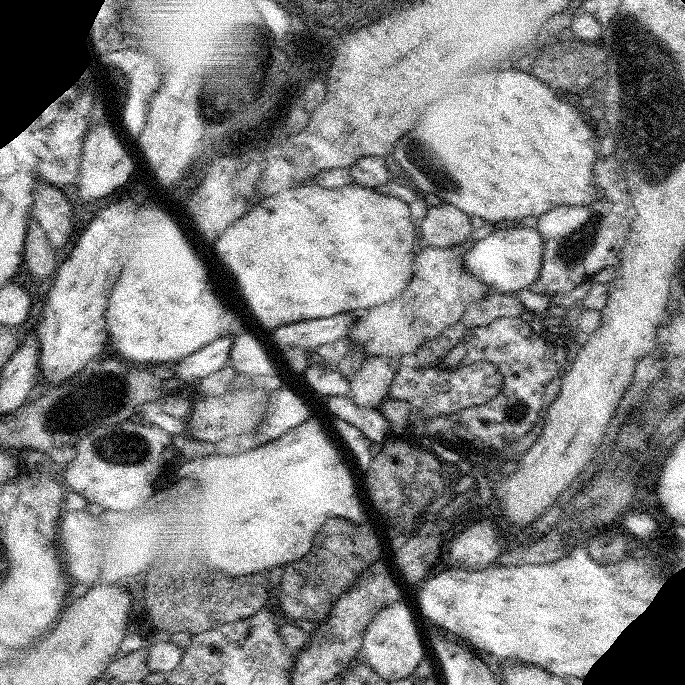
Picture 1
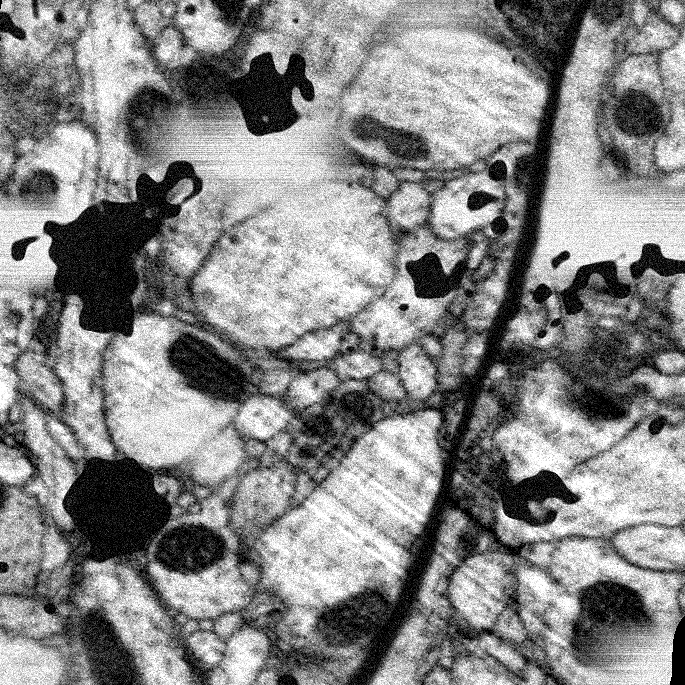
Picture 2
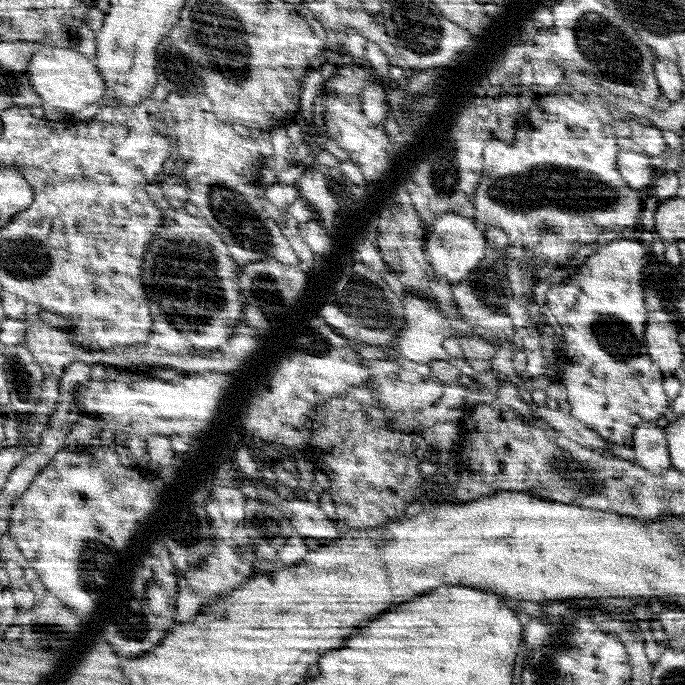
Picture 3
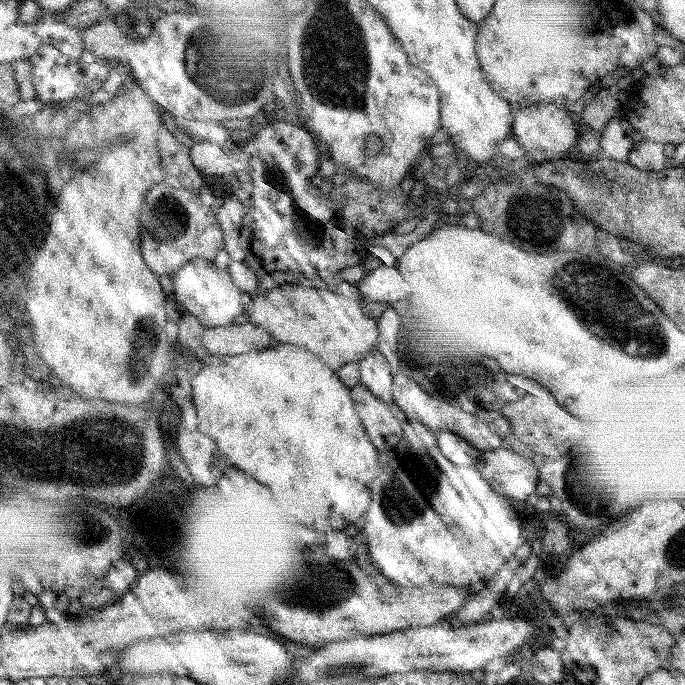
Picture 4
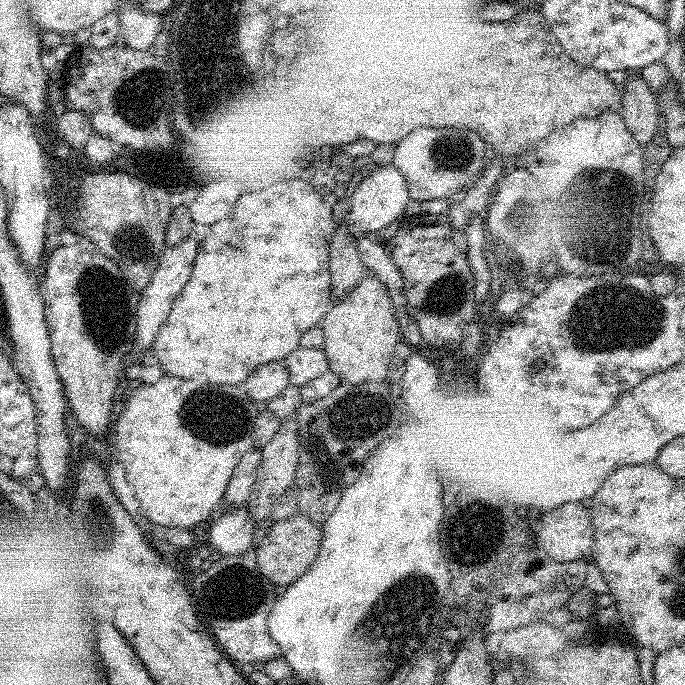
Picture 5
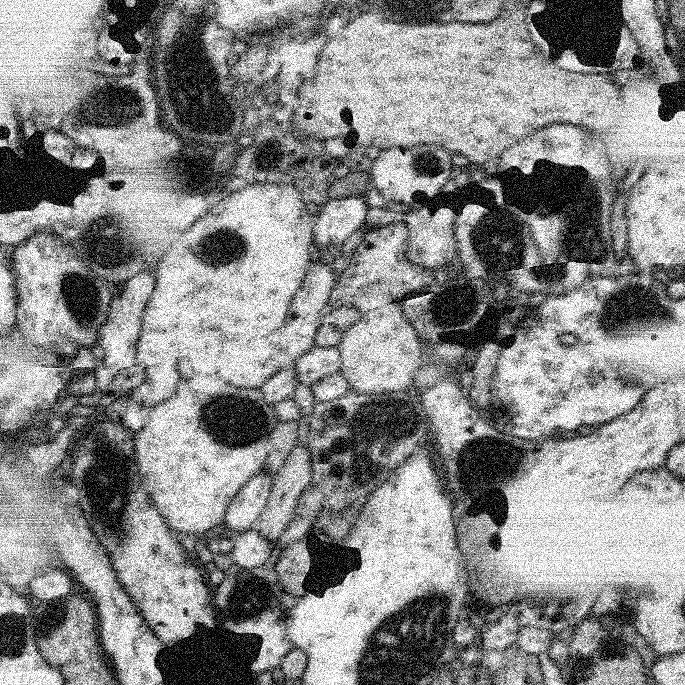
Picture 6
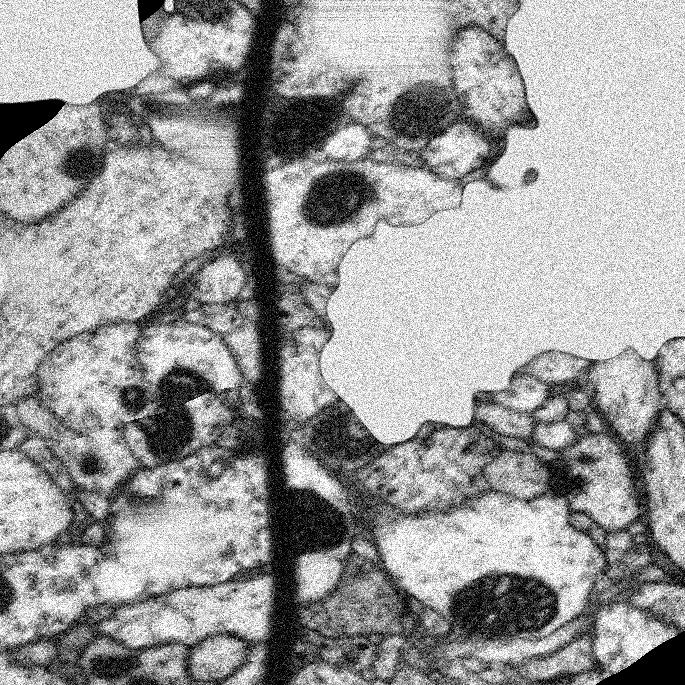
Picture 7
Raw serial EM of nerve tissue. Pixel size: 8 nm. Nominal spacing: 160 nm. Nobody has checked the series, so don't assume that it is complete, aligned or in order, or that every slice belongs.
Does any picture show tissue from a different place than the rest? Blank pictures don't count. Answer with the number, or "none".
3

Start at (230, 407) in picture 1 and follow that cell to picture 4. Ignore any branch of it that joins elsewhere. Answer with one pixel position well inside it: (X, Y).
(550, 427)

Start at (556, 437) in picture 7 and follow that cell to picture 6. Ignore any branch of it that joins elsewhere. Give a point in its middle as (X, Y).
(249, 549)

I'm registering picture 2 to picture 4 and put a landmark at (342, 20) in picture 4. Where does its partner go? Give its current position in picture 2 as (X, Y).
(632, 407)

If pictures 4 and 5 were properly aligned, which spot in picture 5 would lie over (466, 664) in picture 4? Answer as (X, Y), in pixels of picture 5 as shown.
(43, 483)

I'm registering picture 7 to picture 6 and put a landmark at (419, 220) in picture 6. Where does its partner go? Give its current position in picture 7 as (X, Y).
(231, 315)

